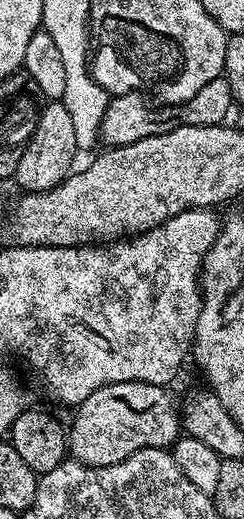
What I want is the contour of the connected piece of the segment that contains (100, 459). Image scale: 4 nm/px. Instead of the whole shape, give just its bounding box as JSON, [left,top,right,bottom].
[67,381,181,467]

